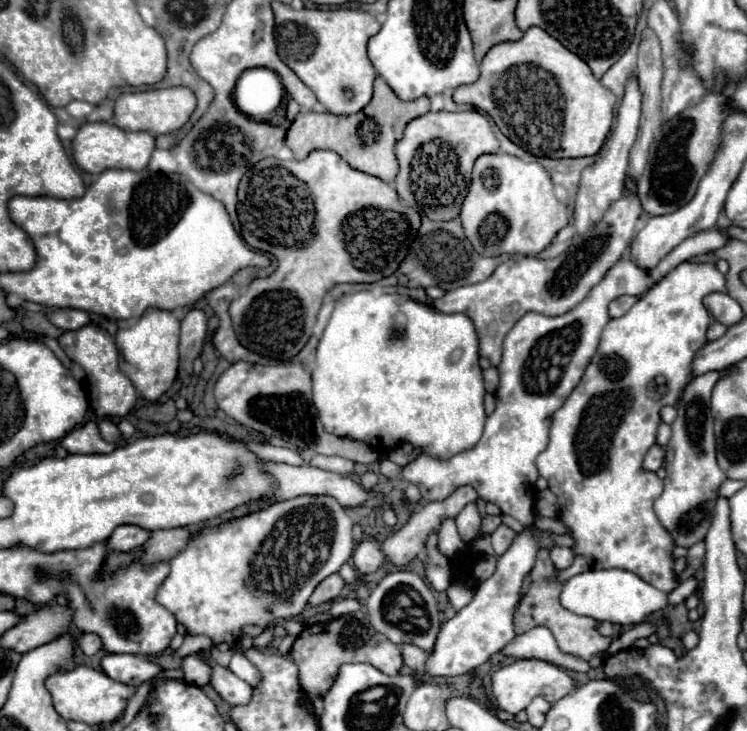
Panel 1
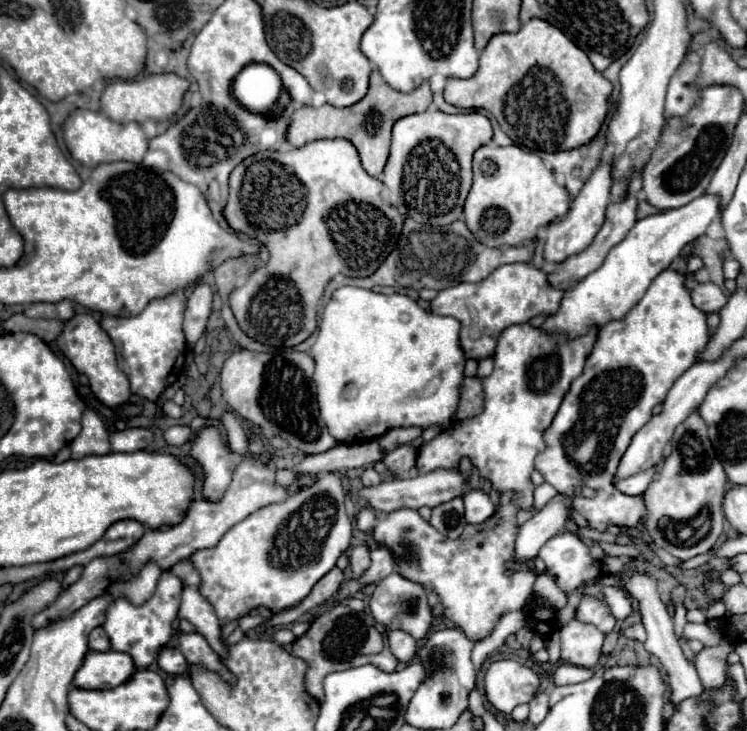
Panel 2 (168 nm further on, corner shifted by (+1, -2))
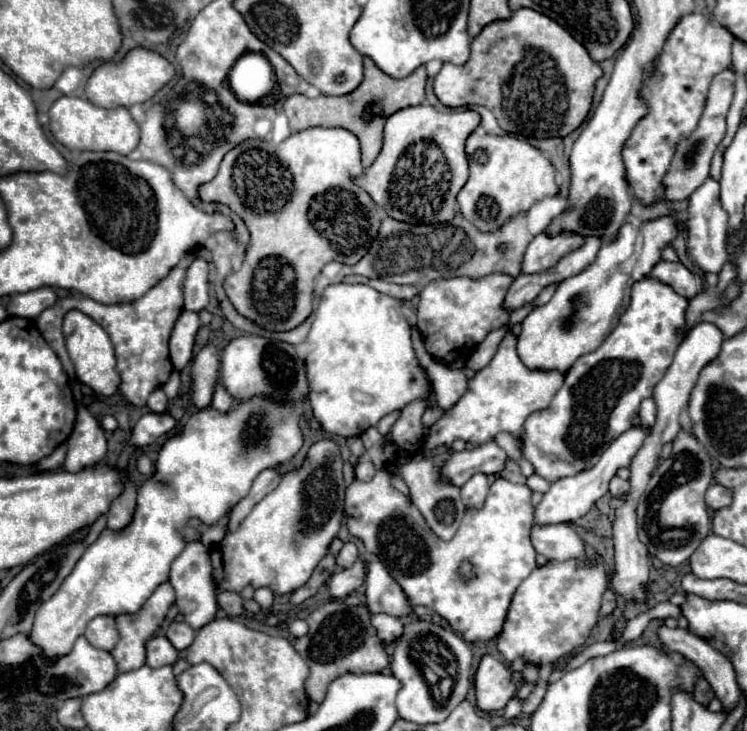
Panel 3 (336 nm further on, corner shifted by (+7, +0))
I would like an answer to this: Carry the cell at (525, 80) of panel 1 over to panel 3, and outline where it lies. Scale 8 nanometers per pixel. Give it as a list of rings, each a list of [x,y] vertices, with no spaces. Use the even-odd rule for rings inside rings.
[[[517,9],[511,19],[489,23],[489,27],[485,27],[481,35],[471,41],[471,59],[465,65],[443,65],[435,77],[435,95],[447,107],[487,107],[497,117],[499,127],[505,133],[525,139],[549,139],[567,137],[585,121],[599,77],[603,77],[601,67],[589,57],[585,47],[577,43],[559,23],[533,9]],[[523,61],[527,61],[527,67],[519,67]]]

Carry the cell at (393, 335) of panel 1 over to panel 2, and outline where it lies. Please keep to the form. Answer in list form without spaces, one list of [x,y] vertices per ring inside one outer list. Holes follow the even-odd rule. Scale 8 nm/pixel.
[[[339,287],[337,291],[333,291],[329,303],[325,305],[321,323],[319,323],[319,337],[311,349],[311,355],[315,359],[315,373],[313,373],[313,381],[317,385],[317,403],[319,403],[319,411],[321,417],[325,421],[325,425],[329,427],[329,433],[339,441],[339,443],[355,443],[359,439],[373,439],[373,437],[381,437],[383,433],[387,433],[393,427],[431,427],[435,423],[443,425],[445,429],[451,425],[451,415],[457,409],[459,403],[459,387],[463,381],[463,367],[465,367],[465,359],[463,359],[463,351],[459,345],[459,321],[455,321],[453,317],[439,317],[433,315],[431,311],[425,311],[423,307],[417,305],[417,301],[405,297],[405,295],[383,295],[383,293],[375,293],[371,289],[361,289],[361,287]]]

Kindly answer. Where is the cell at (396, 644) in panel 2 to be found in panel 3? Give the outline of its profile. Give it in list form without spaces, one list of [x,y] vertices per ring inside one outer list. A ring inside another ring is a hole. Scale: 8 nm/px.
[[[371,615],[371,623],[383,643],[393,643],[403,635],[403,621],[391,615]]]

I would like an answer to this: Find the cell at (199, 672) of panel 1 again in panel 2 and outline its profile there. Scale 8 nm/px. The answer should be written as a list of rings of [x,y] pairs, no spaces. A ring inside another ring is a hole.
[[[163,647],[157,659],[157,665],[169,675],[183,675],[187,669],[187,661],[177,647]]]

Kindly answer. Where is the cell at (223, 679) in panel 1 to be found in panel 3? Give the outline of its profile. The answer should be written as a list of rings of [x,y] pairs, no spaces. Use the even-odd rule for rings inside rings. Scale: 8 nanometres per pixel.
[[[173,621],[167,627],[165,635],[167,635],[167,639],[171,641],[171,645],[177,651],[185,651],[193,643],[193,639],[195,639],[195,631],[187,623],[177,623],[177,621]]]

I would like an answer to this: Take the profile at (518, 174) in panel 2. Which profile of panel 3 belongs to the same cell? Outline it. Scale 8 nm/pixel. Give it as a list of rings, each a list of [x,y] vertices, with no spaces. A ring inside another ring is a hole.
[[[471,133],[467,139],[467,159],[469,159],[469,181],[457,195],[457,203],[461,215],[471,221],[479,231],[497,231],[507,219],[529,211],[537,201],[545,197],[553,197],[559,193],[555,183],[555,167],[549,159],[543,157],[539,149],[540,139],[527,139],[527,141],[503,135],[483,135]]]

